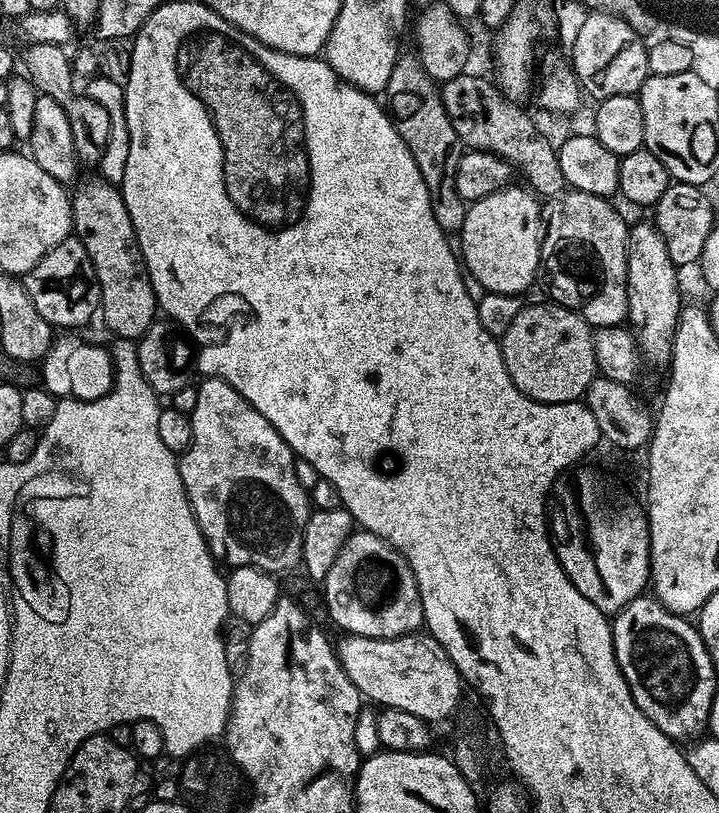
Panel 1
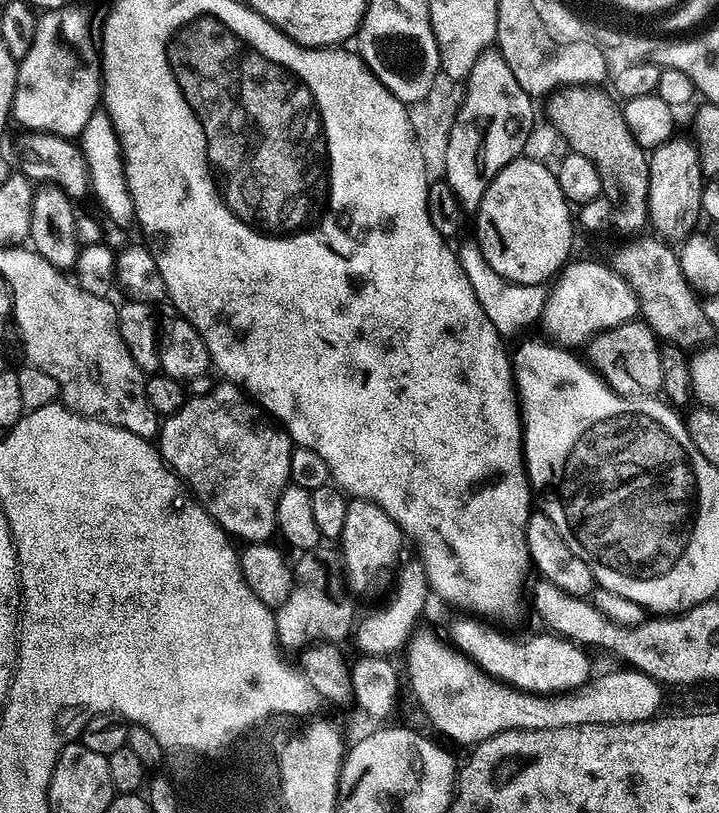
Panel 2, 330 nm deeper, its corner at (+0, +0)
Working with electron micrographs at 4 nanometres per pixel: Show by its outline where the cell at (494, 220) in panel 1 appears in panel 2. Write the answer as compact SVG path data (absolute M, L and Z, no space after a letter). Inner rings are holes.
M527 158L511 160L490 182L474 216L474 239L480 243L486 262L490 262L502 278L515 284L551 281L573 255L573 209L564 199L555 171L536 161Z

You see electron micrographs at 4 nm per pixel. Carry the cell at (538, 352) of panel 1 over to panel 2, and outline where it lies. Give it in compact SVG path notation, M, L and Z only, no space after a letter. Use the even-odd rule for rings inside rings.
M633 322L620 324L616 328L606 328L587 341L587 348L587 363L619 396L652 398L663 389L666 360L656 333L647 324Z

